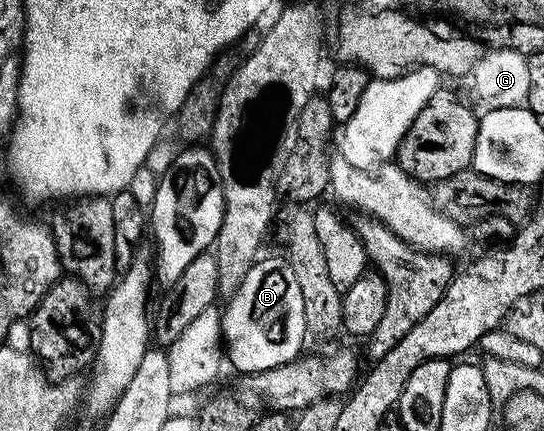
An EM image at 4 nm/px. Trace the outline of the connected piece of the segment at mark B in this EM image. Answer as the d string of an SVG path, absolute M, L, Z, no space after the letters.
M285 256L266 257L255 261L248 271L244 283L229 298L227 309L222 313L222 340L228 361L235 365L239 374L259 373L272 367L280 367L293 361L303 352L302 340L308 337L304 323L304 298L300 296L300 287L296 284L296 275Z

